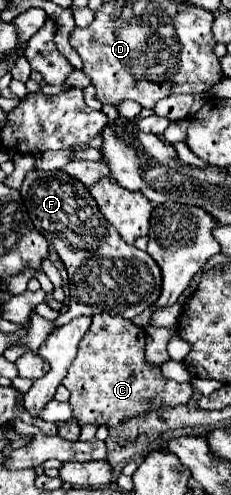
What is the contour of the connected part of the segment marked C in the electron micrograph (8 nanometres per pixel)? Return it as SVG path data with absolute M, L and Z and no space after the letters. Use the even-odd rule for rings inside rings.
M96 314L84 338L78 344L78 354L68 368L62 384L70 392L70 406L80 426L104 424L118 426L130 418L144 416L154 408L176 408L192 398L190 382L176 382L162 376L158 368L146 368L144 356L146 332L122 316Z

